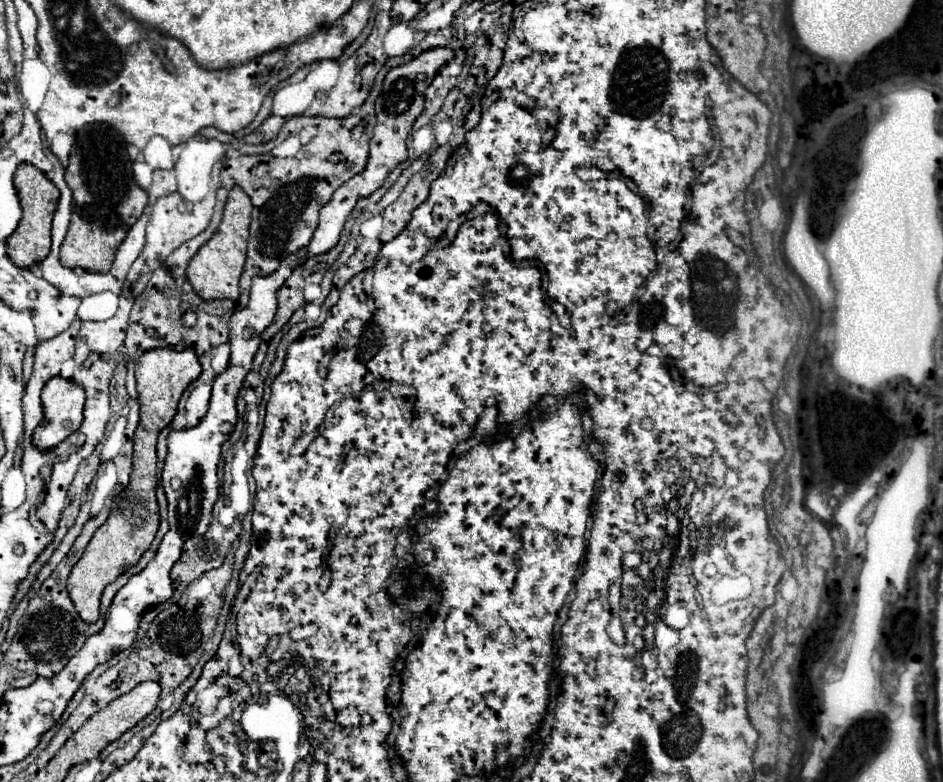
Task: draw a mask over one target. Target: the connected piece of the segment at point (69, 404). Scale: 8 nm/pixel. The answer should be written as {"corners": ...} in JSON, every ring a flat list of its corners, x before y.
{"corners":[[54,376,42,390,44,420,34,430,34,444,40,450,48,450,76,432,84,420,86,392,80,384]]}

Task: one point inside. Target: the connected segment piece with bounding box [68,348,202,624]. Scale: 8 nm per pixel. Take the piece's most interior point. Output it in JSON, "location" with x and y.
{"location":[162,374]}

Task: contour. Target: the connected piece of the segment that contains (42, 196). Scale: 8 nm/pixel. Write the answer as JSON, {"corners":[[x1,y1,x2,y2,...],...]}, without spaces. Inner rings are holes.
{"corners":[[20,164,14,176,14,186,18,190,18,198,24,210,20,226,8,238,8,256,20,268,30,268,32,264,40,264,50,252,50,230,52,230,52,216,56,212,56,204,60,198,60,190,46,178,44,172,30,164]]}

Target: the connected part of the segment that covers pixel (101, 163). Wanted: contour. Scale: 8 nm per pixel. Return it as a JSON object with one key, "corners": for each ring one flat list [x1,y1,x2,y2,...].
{"corners":[[88,124,78,132,64,176,74,194,74,220,60,248,62,266,106,274,112,268,118,246,148,206,148,194,134,182,126,146,120,132,108,124]]}

